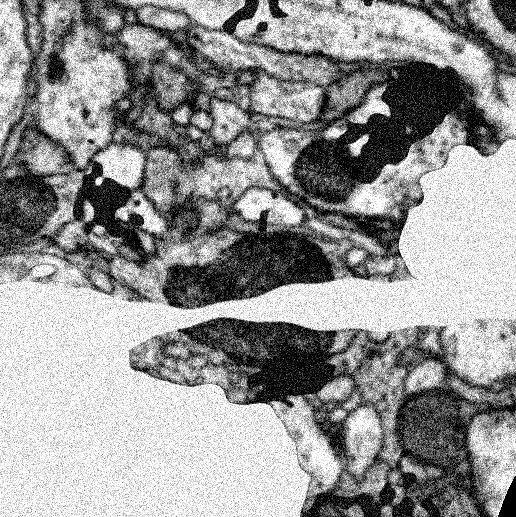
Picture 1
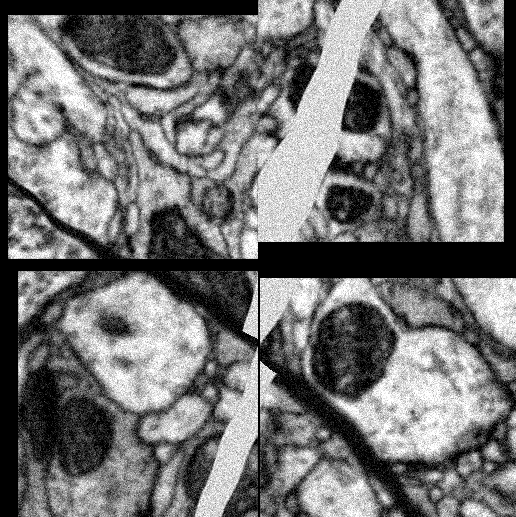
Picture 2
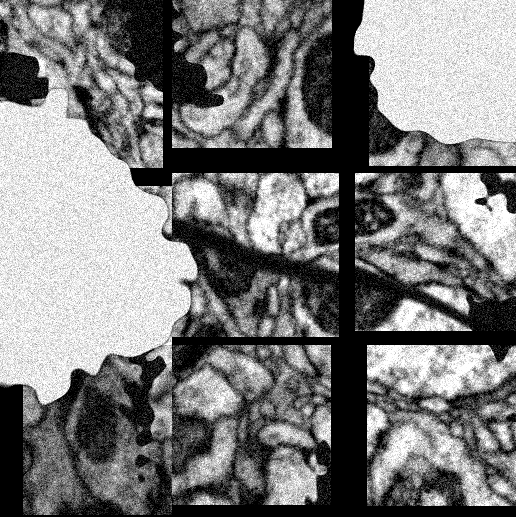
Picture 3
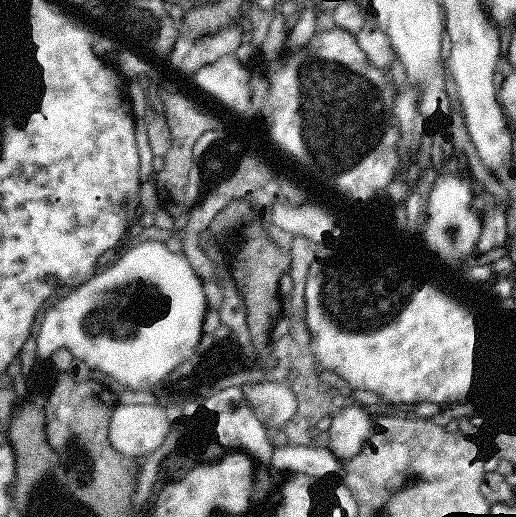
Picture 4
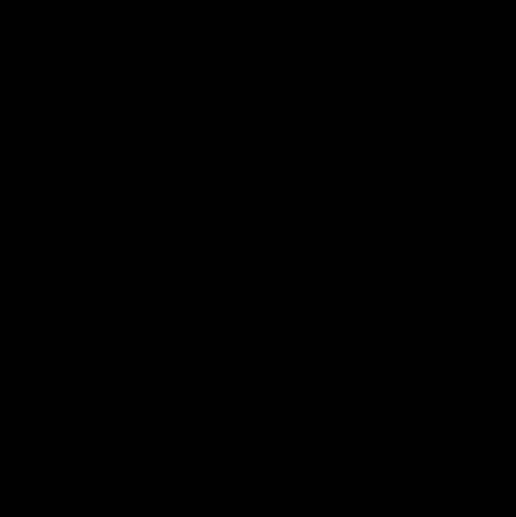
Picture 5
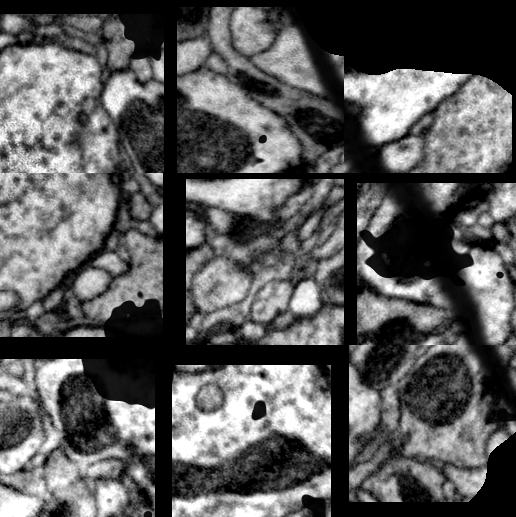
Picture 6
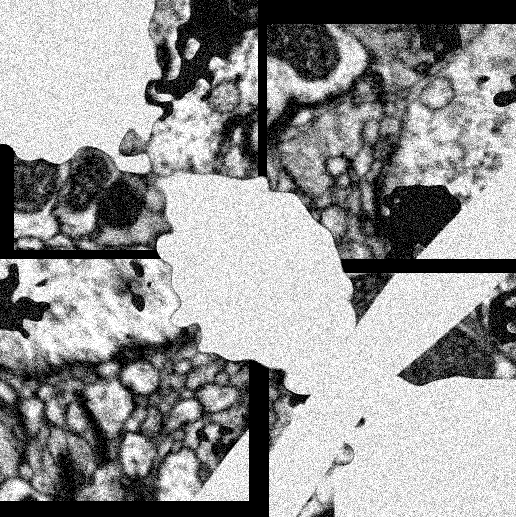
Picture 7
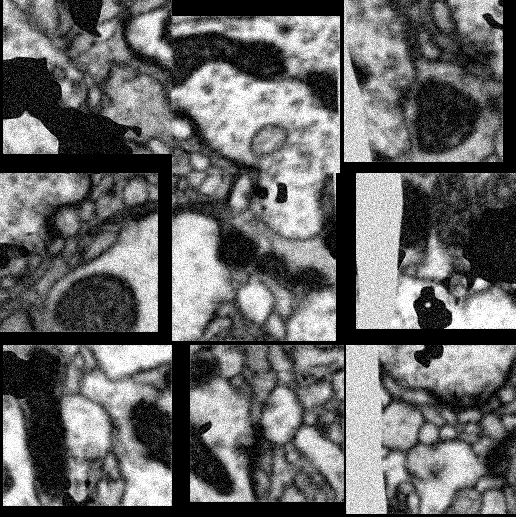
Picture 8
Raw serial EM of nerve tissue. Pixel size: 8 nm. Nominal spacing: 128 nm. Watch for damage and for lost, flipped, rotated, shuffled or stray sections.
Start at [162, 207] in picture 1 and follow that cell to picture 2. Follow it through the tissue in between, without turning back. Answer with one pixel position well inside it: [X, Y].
[316, 220]

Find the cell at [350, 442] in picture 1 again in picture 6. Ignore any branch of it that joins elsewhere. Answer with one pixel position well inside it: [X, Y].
[251, 36]

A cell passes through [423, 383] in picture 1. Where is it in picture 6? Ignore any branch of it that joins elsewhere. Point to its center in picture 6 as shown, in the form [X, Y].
[403, 155]

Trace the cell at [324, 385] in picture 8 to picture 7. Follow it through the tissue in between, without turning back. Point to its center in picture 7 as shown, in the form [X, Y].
[198, 377]

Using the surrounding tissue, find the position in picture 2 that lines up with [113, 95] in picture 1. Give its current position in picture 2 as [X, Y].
[283, 55]

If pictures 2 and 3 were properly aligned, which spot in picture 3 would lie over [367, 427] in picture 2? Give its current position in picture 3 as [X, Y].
[385, 355]

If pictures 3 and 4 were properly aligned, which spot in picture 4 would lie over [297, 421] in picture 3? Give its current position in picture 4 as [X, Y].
[312, 441]

